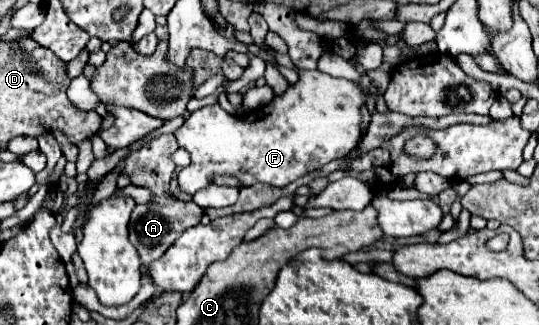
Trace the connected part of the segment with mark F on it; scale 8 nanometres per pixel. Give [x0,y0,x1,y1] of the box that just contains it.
[174,69,366,195]

